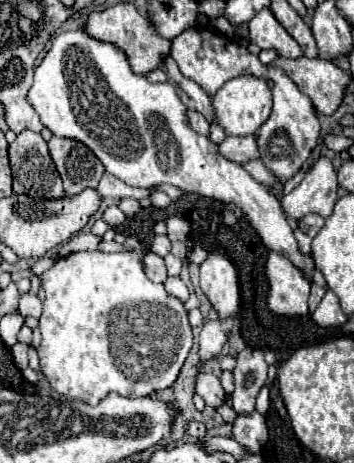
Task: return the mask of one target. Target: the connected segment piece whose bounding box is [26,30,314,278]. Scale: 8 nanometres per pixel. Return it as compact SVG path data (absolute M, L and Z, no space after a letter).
M84 30L58 34L42 64L34 70L34 84L26 100L54 136L86 144L104 164L106 172L130 186L172 184L184 192L234 202L242 208L268 250L282 252L306 278L312 278L314 260L300 254L280 202L242 164L222 158L218 144L190 130L186 122L188 108L170 82L154 84L146 76L132 72L126 54L116 46L98 42Z

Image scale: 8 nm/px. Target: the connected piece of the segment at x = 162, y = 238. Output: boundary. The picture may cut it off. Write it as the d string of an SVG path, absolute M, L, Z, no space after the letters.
M158 234L158 236L154 236L150 250L156 252L158 256L166 256L166 254L170 252L170 240L168 240L168 236L166 236L166 234Z

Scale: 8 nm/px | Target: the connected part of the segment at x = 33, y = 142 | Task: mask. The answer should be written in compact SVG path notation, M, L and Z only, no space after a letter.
M22 130L8 146L8 158L10 158L10 168L12 168L12 178L14 178L14 192L16 194L28 194L36 198L62 198L64 188L62 188L62 178L54 168L54 162L48 154L48 144L46 140L32 130Z

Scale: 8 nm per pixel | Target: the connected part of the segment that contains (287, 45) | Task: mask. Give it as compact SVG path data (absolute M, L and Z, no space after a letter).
M266 8L260 10L250 22L248 22L248 38L250 42L258 44L262 50L276 50L284 58L300 58L302 48L298 42L282 28L282 24L274 18L274 14Z

